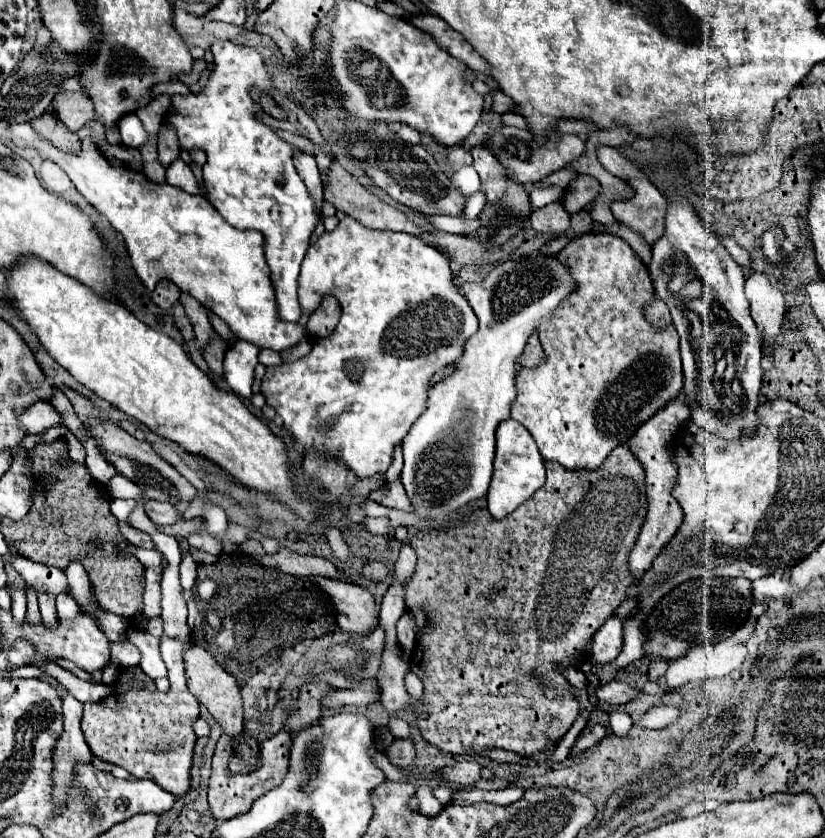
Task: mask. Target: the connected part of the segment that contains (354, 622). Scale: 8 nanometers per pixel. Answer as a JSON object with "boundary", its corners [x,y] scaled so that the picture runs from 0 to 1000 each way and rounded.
{"boundary":[[[379,690],[379,692],[387,695],[392,704],[396,704],[396,711],[406,723],[408,747],[413,752],[442,757],[457,747],[457,737],[455,737],[457,726],[447,704],[428,695],[416,695],[404,690]]]}

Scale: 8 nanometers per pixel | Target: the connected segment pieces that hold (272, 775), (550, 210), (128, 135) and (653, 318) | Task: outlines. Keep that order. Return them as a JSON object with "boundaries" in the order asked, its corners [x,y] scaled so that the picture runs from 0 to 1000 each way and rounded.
{"boundaries":[[[[336,874],[331,881],[321,883],[316,888],[316,905],[319,905],[319,914],[304,924],[282,924],[275,926],[275,909],[280,905],[280,878],[270,876],[263,885],[261,900],[258,900],[258,919],[256,919],[256,928],[253,928],[253,959],[258,964],[258,974],[263,974],[265,979],[275,979],[275,976],[285,976],[290,971],[297,971],[304,967],[304,959],[316,952],[324,943],[338,938],[343,933],[343,928],[348,926],[348,914],[350,914],[350,893],[353,893],[353,874]]],[[[670,241],[656,251],[646,251],[641,260],[646,274],[653,279],[685,279],[690,274],[690,255],[678,241]]],[[[164,134],[159,136],[152,136],[147,143],[144,143],[144,158],[147,158],[147,167],[152,174],[156,177],[168,177],[178,165],[181,160],[176,158],[171,143],[164,138]]],[[[794,353],[789,358],[789,363],[782,365],[782,377],[784,377],[784,384],[789,384],[792,391],[799,391],[799,394],[808,391],[808,387],[816,387],[811,368],[808,368],[808,363],[799,353]]]]}

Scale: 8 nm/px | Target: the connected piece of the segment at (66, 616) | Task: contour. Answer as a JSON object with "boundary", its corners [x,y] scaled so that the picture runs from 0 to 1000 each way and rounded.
{"boundary":[[[84,709],[69,711],[69,733],[74,740],[86,740],[88,735],[93,735],[93,730],[96,730],[96,723]]]}

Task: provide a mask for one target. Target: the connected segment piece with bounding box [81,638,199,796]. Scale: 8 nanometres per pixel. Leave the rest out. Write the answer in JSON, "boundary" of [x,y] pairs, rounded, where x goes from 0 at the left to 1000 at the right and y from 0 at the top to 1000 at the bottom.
{"boundary":[[[195,761],[193,773],[200,783],[207,814],[202,828],[193,823],[159,823],[159,833],[156,828],[135,828],[120,838],[105,838],[98,859],[103,885],[115,902],[154,916],[164,928],[181,928],[212,950],[229,945],[229,919],[239,883],[234,862],[241,854],[241,838],[224,819],[222,785],[217,783],[222,771],[224,766],[219,764]]]}

